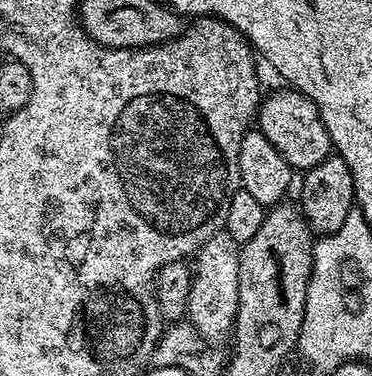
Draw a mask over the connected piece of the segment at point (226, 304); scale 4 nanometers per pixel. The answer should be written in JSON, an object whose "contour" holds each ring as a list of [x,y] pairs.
{"contour":[[[225,231],[213,233],[213,235],[202,244],[202,248],[196,254],[198,266],[195,264],[192,269],[192,284],[190,294],[186,297],[186,311],[189,324],[196,327],[196,331],[206,340],[207,346],[222,347],[231,340],[234,332],[234,324],[238,318],[238,300],[240,299],[240,259],[238,254],[240,247],[232,235]]]}

